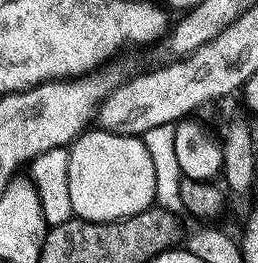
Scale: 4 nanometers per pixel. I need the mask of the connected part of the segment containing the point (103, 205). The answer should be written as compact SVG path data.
M87 130L69 145L68 151L70 157L68 158L68 194L72 197L72 210L75 217L79 220L91 220L92 222L104 223L105 220L122 220L126 216L132 214L140 214L145 208L151 207L155 201L154 198L154 162L150 158L152 156L151 149L146 147L145 139L137 136L121 136L120 134L112 134L111 132L104 132L101 130Z

